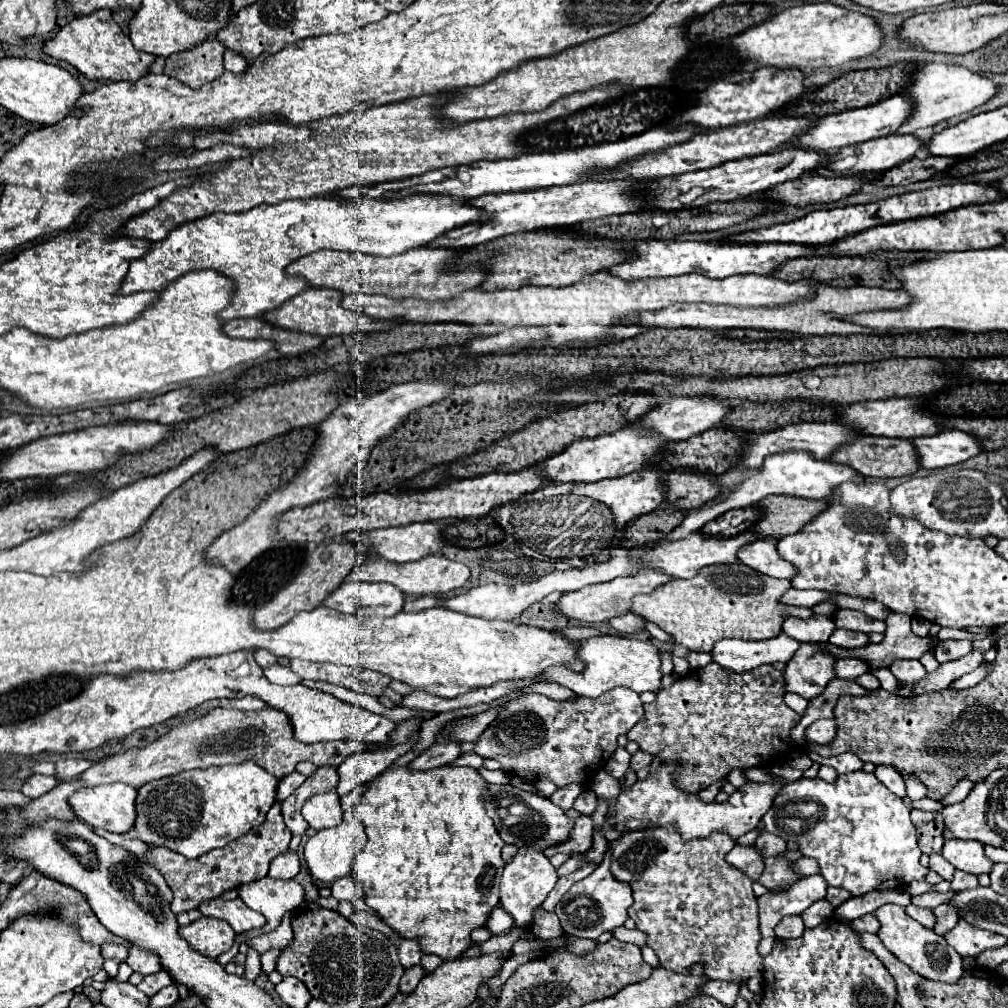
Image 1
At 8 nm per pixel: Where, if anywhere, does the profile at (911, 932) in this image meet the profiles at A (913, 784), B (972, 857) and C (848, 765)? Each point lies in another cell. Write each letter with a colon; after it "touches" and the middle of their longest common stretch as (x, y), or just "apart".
A: apart
B: apart
C: apart

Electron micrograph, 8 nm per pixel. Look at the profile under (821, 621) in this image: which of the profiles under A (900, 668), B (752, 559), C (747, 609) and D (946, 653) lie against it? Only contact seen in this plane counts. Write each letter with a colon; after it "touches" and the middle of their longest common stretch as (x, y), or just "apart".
A: apart
B: apart
C: touches (795, 617)
D: apart

